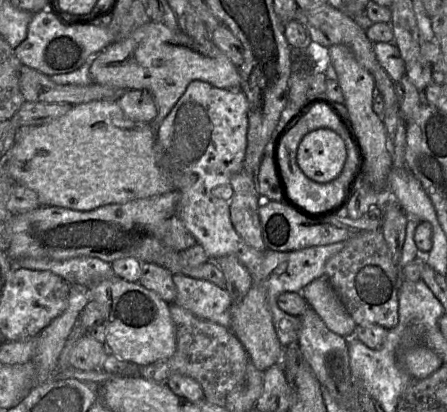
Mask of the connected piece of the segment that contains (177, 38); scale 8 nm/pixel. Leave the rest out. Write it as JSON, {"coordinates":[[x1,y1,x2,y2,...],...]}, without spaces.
{"coordinates":[[150,20,127,38,115,41,91,59,90,75,93,83,124,89,145,89,154,97,158,113,151,122,157,130,163,119,194,80,239,90,241,77,238,67,211,40,198,42,179,30]]}

